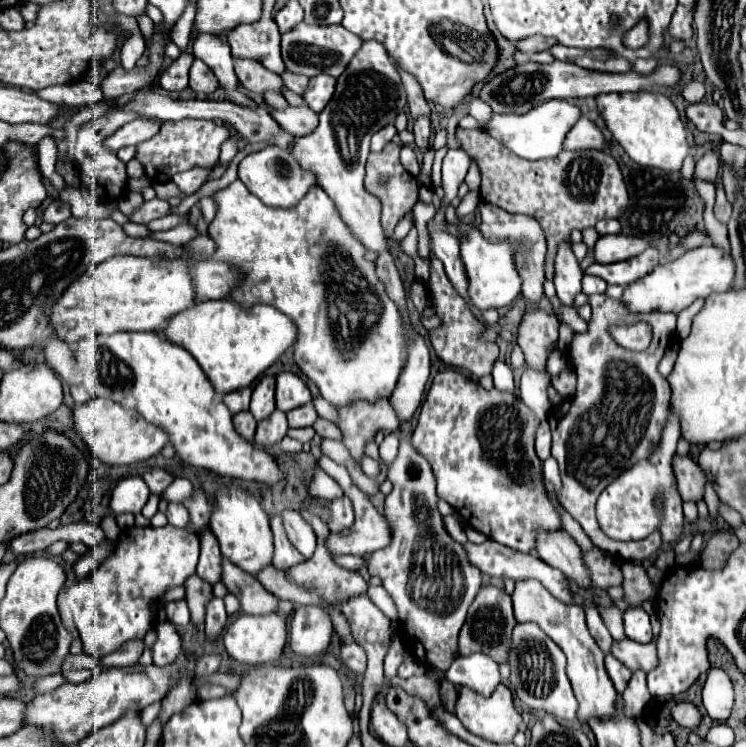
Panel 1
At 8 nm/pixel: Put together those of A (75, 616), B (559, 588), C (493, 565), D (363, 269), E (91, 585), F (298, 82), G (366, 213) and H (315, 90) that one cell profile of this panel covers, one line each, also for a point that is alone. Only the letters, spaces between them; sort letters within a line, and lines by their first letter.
A E
B C
D
F
G
H

